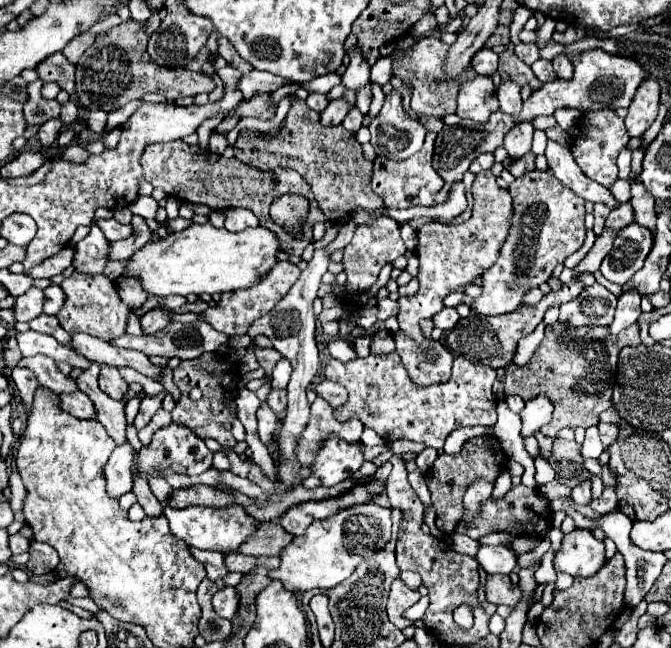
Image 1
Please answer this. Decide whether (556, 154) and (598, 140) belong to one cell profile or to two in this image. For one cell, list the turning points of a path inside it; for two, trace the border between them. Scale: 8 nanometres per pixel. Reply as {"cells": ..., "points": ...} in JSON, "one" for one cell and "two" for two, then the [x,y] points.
{"cells":"two","points":[[571,150],[577,165],[579,165],[581,171],[587,177],[610,188]]}

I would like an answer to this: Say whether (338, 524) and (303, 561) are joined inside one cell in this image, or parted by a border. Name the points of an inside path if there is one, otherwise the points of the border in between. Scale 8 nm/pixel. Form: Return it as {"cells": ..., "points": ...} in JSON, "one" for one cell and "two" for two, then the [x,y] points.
{"cells":"one","points":[[319,545]]}

